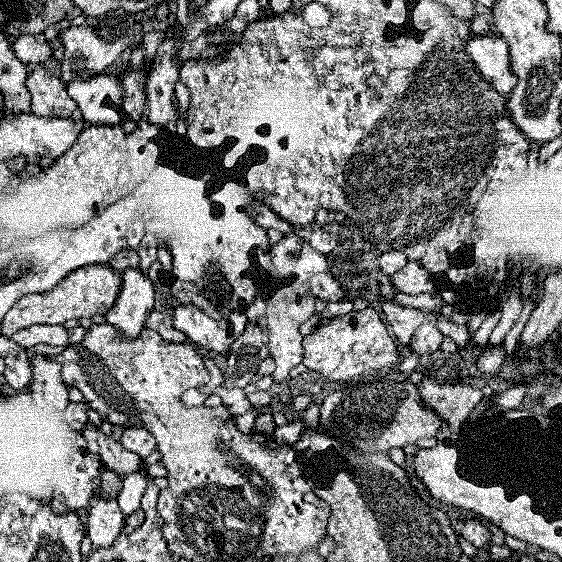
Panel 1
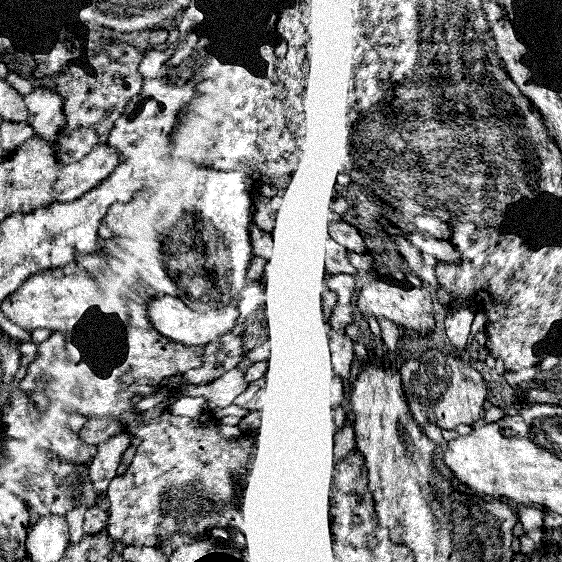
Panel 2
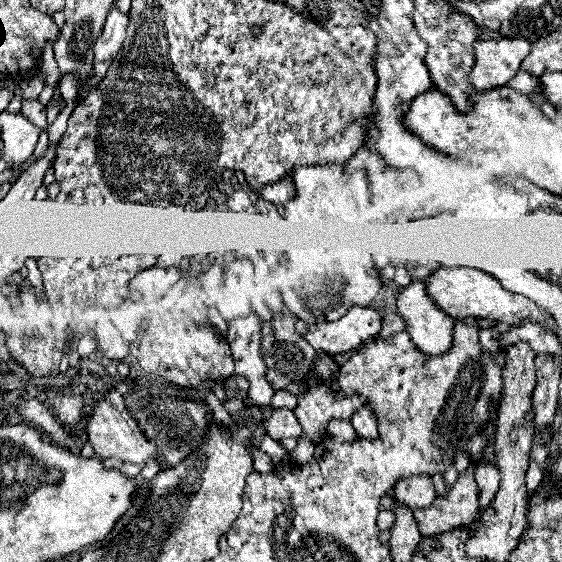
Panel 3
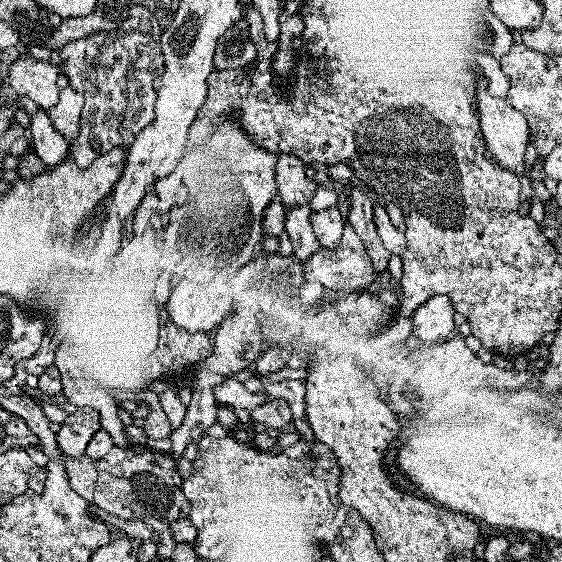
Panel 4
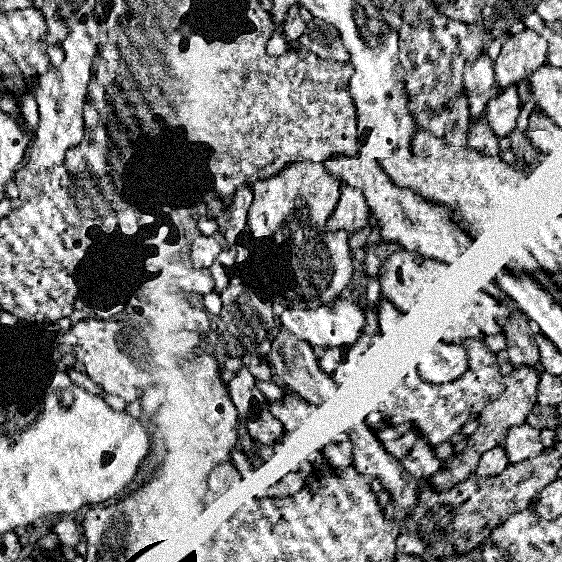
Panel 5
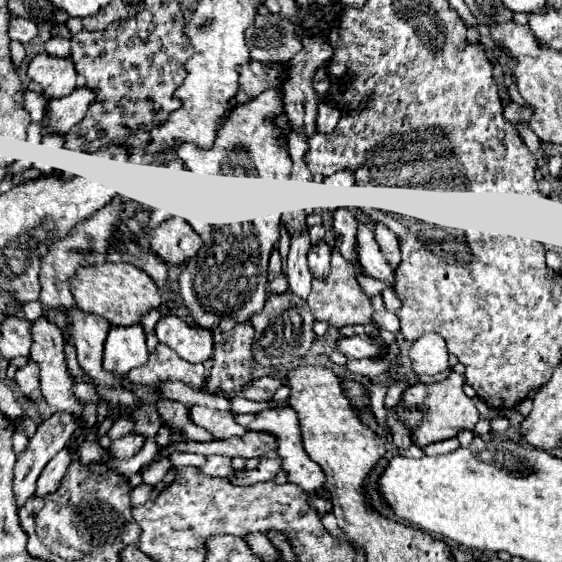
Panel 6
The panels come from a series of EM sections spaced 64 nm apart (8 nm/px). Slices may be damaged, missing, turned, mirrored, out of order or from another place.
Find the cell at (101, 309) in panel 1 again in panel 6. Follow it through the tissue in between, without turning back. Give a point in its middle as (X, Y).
(117, 294)

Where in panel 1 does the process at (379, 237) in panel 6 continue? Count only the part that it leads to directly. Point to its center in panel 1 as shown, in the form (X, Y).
(391, 262)

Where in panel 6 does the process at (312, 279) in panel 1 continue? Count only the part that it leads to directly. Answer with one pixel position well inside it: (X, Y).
(319, 256)

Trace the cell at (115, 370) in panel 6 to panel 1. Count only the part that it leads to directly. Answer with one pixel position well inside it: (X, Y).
(132, 310)

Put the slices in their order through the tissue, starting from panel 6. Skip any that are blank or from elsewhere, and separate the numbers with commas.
6, 4, 5, 2, 3, 1

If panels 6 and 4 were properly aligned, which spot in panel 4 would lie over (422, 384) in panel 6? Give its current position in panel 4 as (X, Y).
(420, 349)

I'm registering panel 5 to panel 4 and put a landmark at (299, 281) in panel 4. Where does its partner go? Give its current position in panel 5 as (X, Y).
(219, 295)

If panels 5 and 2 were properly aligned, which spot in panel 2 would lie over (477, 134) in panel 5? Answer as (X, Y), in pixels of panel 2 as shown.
(34, 160)

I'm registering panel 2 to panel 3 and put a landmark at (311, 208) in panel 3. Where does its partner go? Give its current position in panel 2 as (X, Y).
(216, 206)

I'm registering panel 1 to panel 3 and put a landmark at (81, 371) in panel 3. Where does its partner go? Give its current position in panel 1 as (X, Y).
(455, 369)

